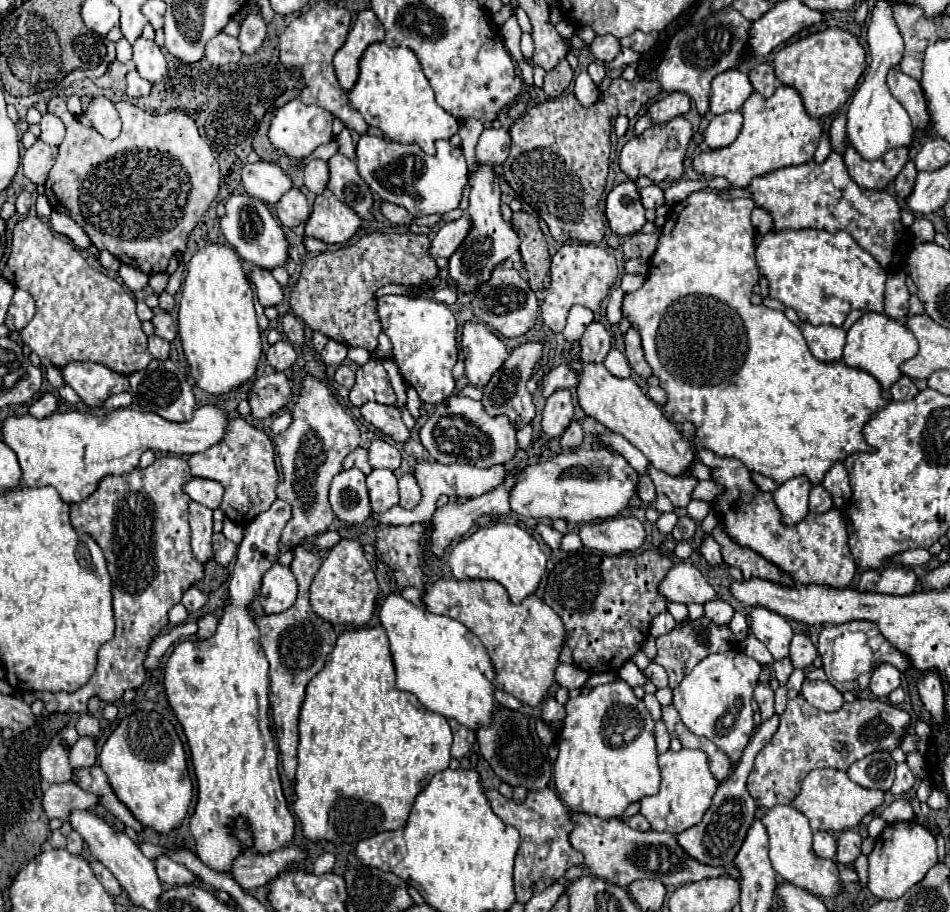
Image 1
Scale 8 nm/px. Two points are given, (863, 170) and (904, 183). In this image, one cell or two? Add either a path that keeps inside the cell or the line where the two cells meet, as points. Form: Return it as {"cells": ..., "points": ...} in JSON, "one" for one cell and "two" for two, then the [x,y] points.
{"cells":"two","points":[[891,186],[893,181],[897,178],[897,175],[900,173],[900,170],[904,168],[906,162],[909,162],[909,159],[911,157]]}

